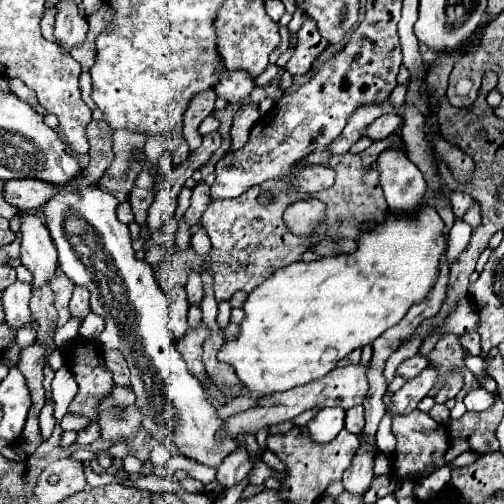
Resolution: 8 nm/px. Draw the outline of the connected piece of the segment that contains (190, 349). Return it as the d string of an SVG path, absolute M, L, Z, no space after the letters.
M201 323L199 329L189 329L189 331L187 331L187 335L177 343L177 349L179 349L179 353L183 355L183 359L185 359L185 363L187 363L187 369L189 369L197 379L207 379L209 385L213 385L211 379L205 375L203 363L201 363L203 341L207 339L207 335L209 335L209 333L207 333L205 325Z

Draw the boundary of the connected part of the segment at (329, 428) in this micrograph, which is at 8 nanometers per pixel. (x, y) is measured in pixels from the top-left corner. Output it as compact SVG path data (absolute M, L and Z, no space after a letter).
M325 407L321 409L309 423L309 435L315 439L315 443L329 443L337 437L337 433L343 429L343 417L345 411L341 407Z

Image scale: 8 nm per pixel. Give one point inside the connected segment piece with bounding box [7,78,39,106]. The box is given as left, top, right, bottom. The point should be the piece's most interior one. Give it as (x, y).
(16, 85)

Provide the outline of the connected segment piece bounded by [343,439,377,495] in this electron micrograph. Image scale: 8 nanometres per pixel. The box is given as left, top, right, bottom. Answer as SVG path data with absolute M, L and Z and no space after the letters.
M361 439L359 451L355 451L355 459L351 461L351 467L343 473L343 485L347 491L363 495L369 489L369 485L375 477L373 475L375 451L377 451L377 445L367 447L367 443L363 443L363 439Z

